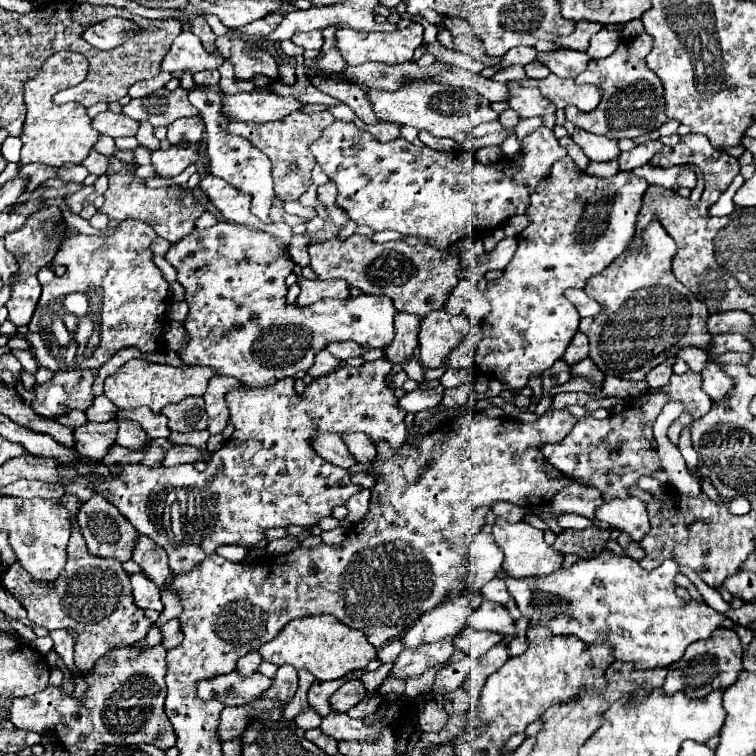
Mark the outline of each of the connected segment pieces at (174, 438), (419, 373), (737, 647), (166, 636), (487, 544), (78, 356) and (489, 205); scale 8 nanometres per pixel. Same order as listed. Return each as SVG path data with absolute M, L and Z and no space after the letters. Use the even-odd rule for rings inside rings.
M191 431L191 433L171 433L169 441L171 443L179 443L179 445L193 445L201 451L207 449L207 439L209 439L209 431Z
M414 356L403 365L403 370L407 373L407 375L409 375L411 379L417 381L419 384L424 381L423 367Z
M717 629L717 631L713 631L713 635L709 639L691 643L687 647L685 655L677 663L669 665L669 673L667 673L663 689L665 689L665 693L671 693L671 689L683 689L685 695L693 697L693 699L705 697L707 693L711 693L715 689L723 691L731 683L735 683L737 675L743 669L741 653L743 653L743 647L741 647L737 633L733 629Z
M171 619L167 625L163 625L161 629L161 635L163 635L163 647L165 649L171 649L171 647L177 647L183 639L181 635L181 627L179 627L179 621L177 619Z
M477 533L467 547L467 569L473 573L473 589L481 589L489 583L503 563L501 549L493 543L491 533Z
M125 219L115 227L113 235L69 235L65 239L53 259L51 267L45 267L39 271L39 283L43 287L41 299L37 303L37 309L27 325L25 339L29 341L31 349L35 351L37 361L47 367L49 371L65 371L65 369L99 369L109 355L115 355L121 347L137 347L143 353L153 353L163 345L163 323L165 313L169 307L169 295L167 287L169 283L163 279L159 267L151 261L153 253L149 251L149 243L157 237L157 233L147 227L145 223L137 219ZM69 293L85 293L89 299L89 311L93 323L93 333L83 341L79 337L81 331L67 331L63 323L63 299Z
M335 121L321 137L311 145L311 153L323 167L327 177L337 185L337 205L357 225L369 225L373 231L393 229L405 237L417 237L423 243L431 243L437 249L445 249L455 241L473 235L477 229L495 229L509 217L525 213L529 197L537 191L539 183L549 177L551 165L567 155L557 137L547 127L537 127L521 141L521 153L517 159L499 159L489 165L481 165L469 151L435 151L429 147L417 147L403 137L389 143L381 143L371 133L359 131L353 123Z

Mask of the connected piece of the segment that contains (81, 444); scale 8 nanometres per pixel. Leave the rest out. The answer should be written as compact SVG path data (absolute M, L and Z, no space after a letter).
M111 419L107 423L93 423L75 429L75 441L77 441L77 453L81 457L97 459L101 461L105 457L105 451L115 445L117 439L117 421Z

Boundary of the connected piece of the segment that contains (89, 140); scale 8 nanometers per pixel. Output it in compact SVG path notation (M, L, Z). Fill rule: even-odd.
M59 51L51 55L39 75L27 81L25 87L25 105L27 105L27 119L23 125L23 149L21 149L21 165L25 163L43 163L49 167L61 167L65 163L81 163L91 147L97 143L99 135L91 127L91 119L87 109L80 103L69 102L64 105L53 103L53 95L59 89L67 89L79 85L87 77L87 59L85 55L71 51Z

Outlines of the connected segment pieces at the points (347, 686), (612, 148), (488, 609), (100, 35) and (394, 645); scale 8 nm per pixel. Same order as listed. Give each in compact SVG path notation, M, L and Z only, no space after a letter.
M359 679L345 681L333 695L331 695L331 709L339 713L347 713L365 697L365 687Z
M575 127L571 139L585 151L585 155L591 161L609 161L609 159L619 157L617 141L613 141L609 137L593 135L593 133L587 133L587 131L581 131L579 127Z
M483 601L481 607L473 611L471 623L475 625L475 629L495 631L495 633L509 635L509 637L515 637L515 635L517 635L515 621L513 621L511 615L505 611L505 607L501 607L499 603Z
M107 19L105 23L93 25L83 33L83 39L99 49L113 49L119 43L125 41L125 37L133 37L135 23L127 21L127 19Z
M397 637L395 641L391 641L389 644L385 645L380 649L377 653L378 658L385 663L385 661L395 661L395 657L405 649L405 645L403 645L403 639L401 637Z

